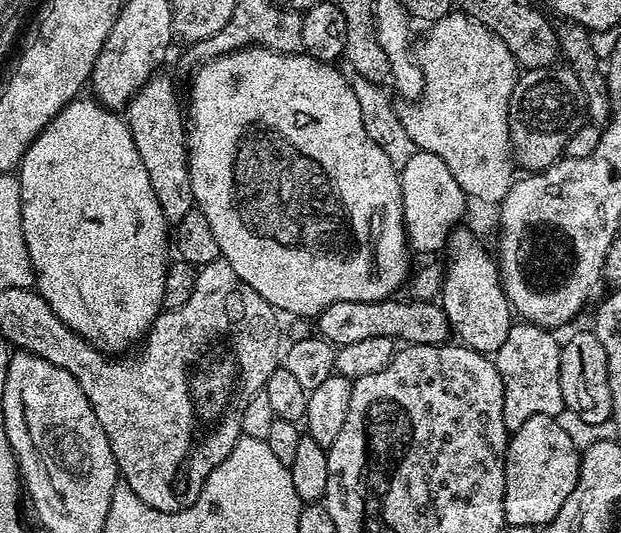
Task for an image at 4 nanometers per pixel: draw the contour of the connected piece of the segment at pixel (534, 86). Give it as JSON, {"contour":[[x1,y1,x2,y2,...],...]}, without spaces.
{"contour":[[561,64,546,70,525,70,518,77,515,88,509,97,509,142,513,145,513,158,522,171,536,172,545,170,565,152,567,140,571,140,571,132,583,125,586,113,585,93,568,65]]}

